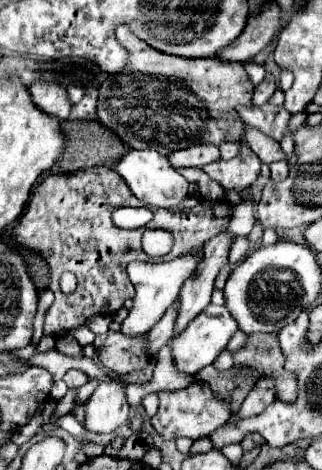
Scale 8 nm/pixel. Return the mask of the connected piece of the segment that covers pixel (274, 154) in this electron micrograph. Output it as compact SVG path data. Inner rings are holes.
M246 127L244 141L260 157L262 163L274 163L274 161L284 159L284 151L280 149L280 143L274 141L272 137L264 135L262 131L256 131L256 127Z

